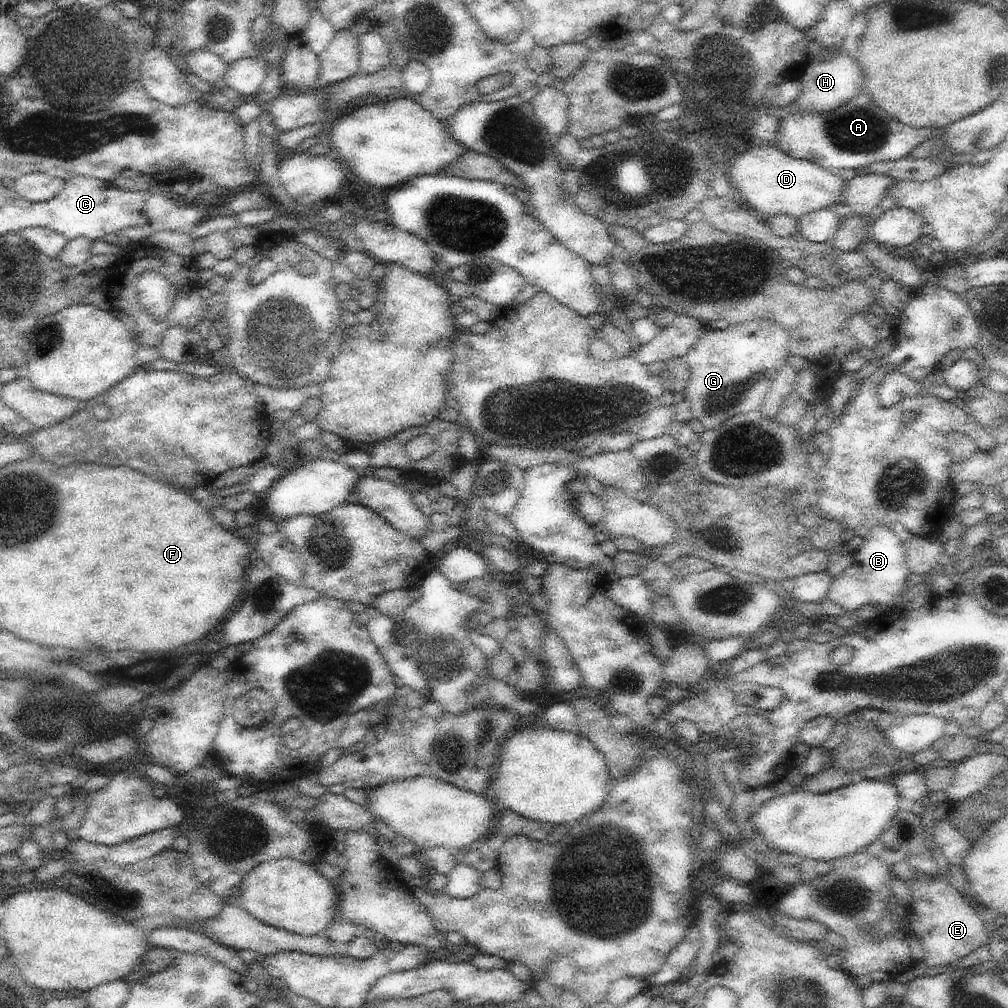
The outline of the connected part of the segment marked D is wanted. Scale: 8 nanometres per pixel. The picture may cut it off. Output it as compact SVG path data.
M775 145L748 148L733 158L728 176L736 198L763 219L779 214L799 219L808 212L844 205L844 178L813 162L792 158Z

